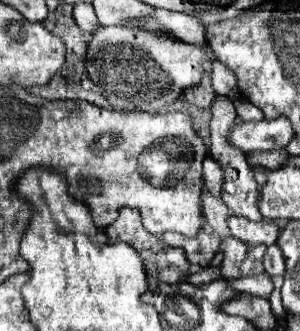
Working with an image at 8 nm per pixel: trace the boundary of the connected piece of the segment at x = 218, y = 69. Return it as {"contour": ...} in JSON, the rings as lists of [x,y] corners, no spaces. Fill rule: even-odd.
{"contour":[[[218,60],[212,62],[212,86],[216,90],[216,94],[220,96],[228,96],[228,98],[238,98],[240,92],[236,88],[236,76],[232,70],[228,70],[224,64],[220,64]]]}

